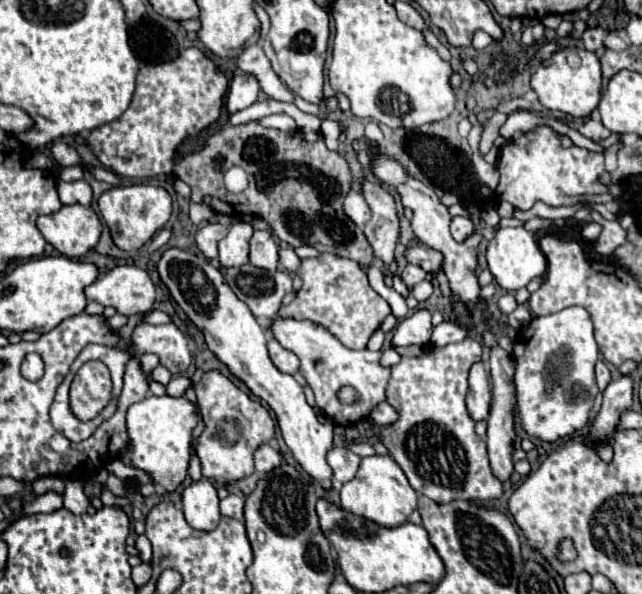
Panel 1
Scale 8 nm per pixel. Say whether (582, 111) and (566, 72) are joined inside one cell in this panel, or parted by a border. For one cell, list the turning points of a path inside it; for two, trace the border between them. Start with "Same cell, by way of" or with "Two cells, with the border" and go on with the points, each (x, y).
Same cell, by way of (577, 93)

